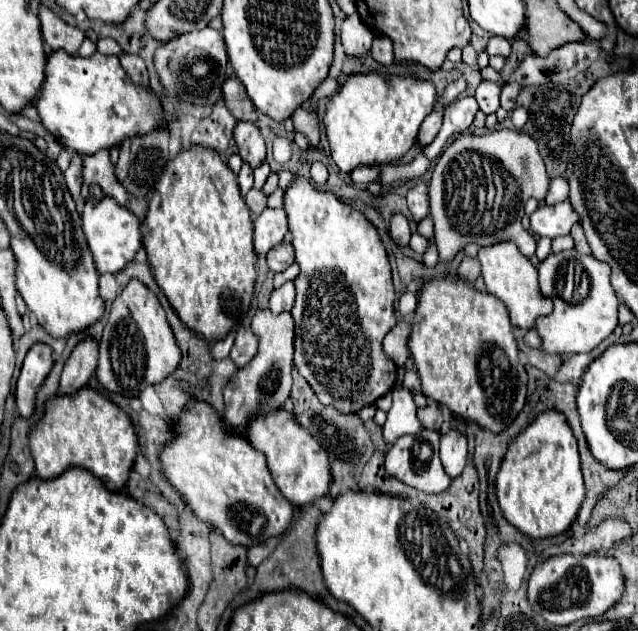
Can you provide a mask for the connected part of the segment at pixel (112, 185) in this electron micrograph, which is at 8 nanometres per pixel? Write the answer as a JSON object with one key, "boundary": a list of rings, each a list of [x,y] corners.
{"boundary":[[[99,150],[91,156],[83,156],[83,184],[97,184],[105,196],[117,200],[117,204],[121,206],[127,206],[129,198],[125,196],[125,188],[117,184],[113,168],[115,166],[109,162],[109,150]]]}

